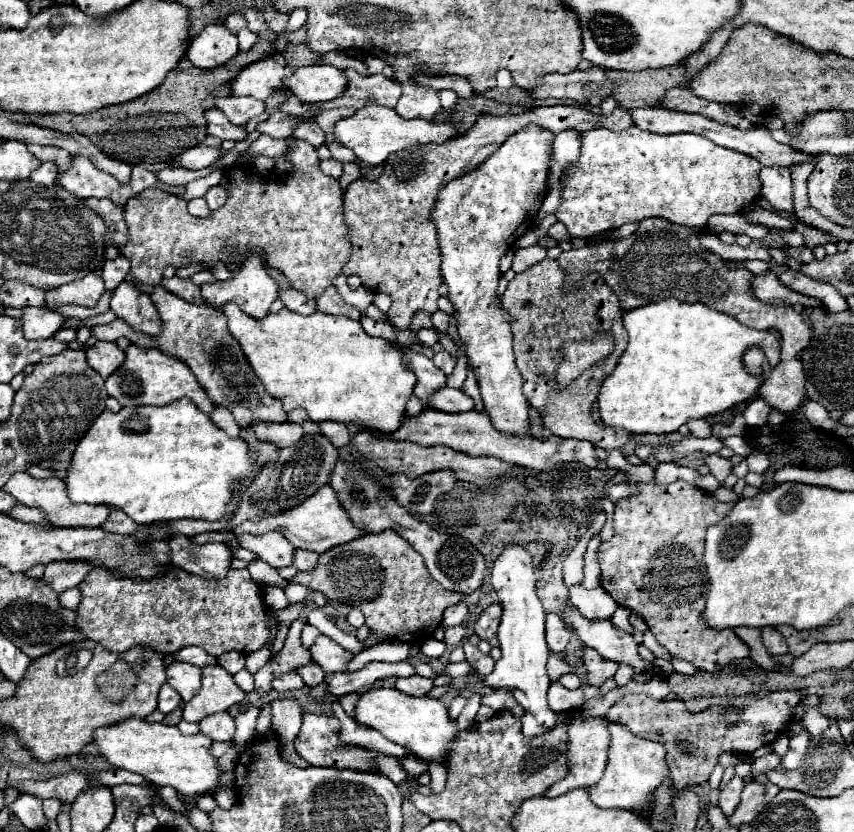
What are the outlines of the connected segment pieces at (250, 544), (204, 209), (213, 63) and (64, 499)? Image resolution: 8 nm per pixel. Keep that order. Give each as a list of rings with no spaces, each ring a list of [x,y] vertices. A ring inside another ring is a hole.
[[[264,533],[264,535],[240,535],[240,547],[254,551],[262,561],[270,567],[288,567],[294,563],[294,547],[280,533]]]
[[[204,197],[192,199],[192,201],[188,203],[188,211],[190,211],[192,215],[198,215],[198,217],[206,217],[208,213],[211,213]]]
[[[208,25],[196,35],[186,51],[186,57],[198,69],[214,69],[238,53],[238,37],[224,25]]]
[[[16,473],[8,479],[8,483],[2,487],[6,493],[10,493],[16,501],[28,505],[28,507],[38,507],[44,511],[46,519],[54,525],[54,527],[100,527],[108,515],[110,515],[110,507],[92,507],[92,505],[74,505],[68,499],[68,491],[64,489],[64,481],[50,477],[50,479],[34,479],[28,473]]]

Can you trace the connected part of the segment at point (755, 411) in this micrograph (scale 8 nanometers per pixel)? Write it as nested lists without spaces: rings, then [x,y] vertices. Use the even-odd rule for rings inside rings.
[[[756,397],[754,401],[748,403],[746,411],[744,411],[744,417],[746,417],[746,423],[750,427],[762,427],[766,421],[768,421],[768,415],[770,415],[772,407],[766,405],[766,401],[762,397]]]

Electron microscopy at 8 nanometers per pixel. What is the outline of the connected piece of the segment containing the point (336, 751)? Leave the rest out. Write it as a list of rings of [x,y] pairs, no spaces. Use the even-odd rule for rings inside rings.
[[[304,715],[302,729],[296,737],[296,751],[306,759],[310,765],[316,767],[336,767],[336,769],[350,769],[350,771],[364,771],[364,773],[376,773],[376,751],[358,747],[358,745],[344,745],[340,739],[340,721],[334,715]]]

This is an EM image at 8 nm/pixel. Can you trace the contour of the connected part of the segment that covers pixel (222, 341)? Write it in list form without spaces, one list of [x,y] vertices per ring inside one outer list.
[[[156,285],[152,299],[156,301],[156,309],[162,319],[160,335],[150,337],[150,335],[138,333],[130,329],[122,319],[116,319],[108,325],[94,327],[94,335],[106,341],[118,341],[120,337],[128,337],[130,343],[138,347],[160,349],[162,353],[184,361],[196,375],[198,383],[208,393],[210,401],[214,405],[226,407],[234,415],[236,423],[244,429],[250,429],[258,421],[272,421],[272,423],[288,421],[288,413],[282,409],[282,403],[264,389],[262,381],[256,377],[250,363],[246,361],[246,355],[240,343],[230,335],[226,327],[226,315],[220,309],[210,305],[186,303],[184,299],[166,291],[162,285]]]

